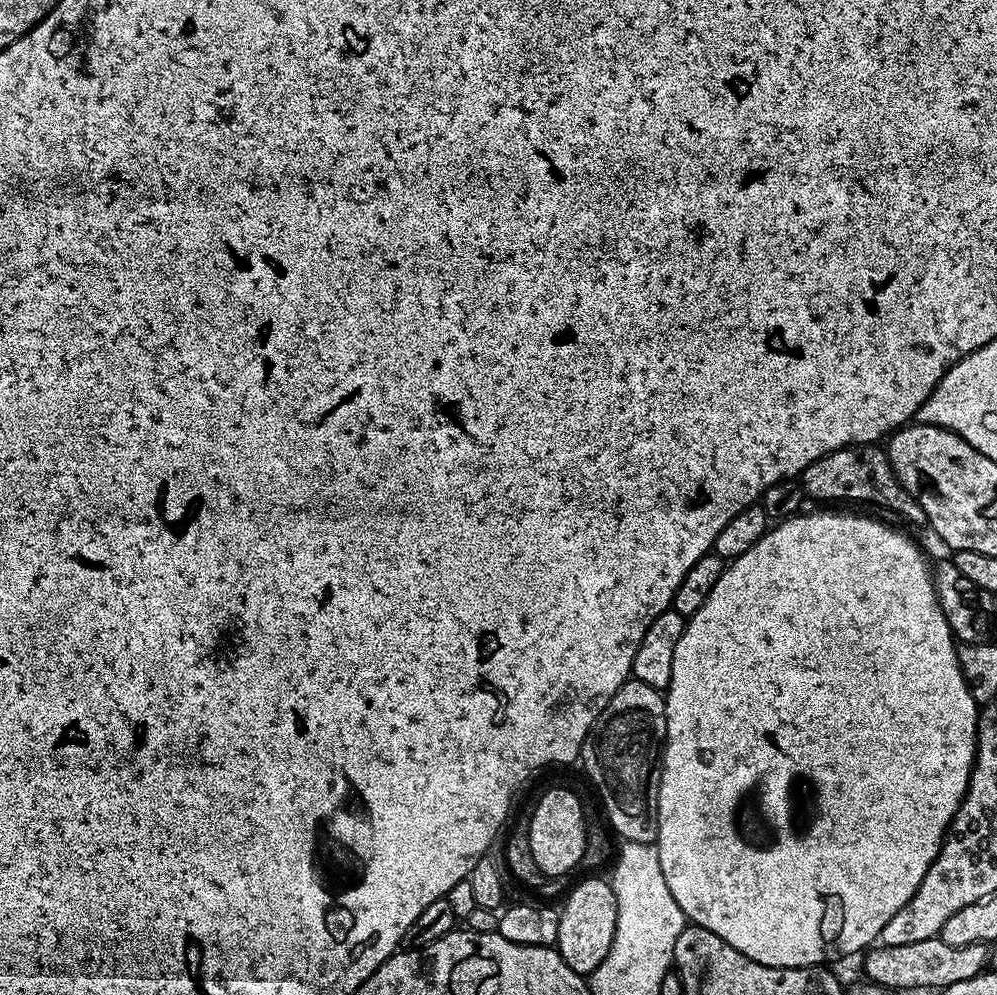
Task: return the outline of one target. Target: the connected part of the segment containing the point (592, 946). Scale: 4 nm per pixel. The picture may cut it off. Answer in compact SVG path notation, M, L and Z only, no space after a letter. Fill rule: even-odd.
M607 879L584 880L572 888L572 893L564 900L564 908L559 909L558 938L555 949L578 975L587 977L606 958L610 942L614 942L614 926L618 922L618 902L614 890Z

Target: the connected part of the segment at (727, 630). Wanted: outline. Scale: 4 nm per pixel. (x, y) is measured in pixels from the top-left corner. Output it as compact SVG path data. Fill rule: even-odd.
M807 512L779 521L775 527L764 533L763 538L754 542L754 546L750 546L746 554L737 556L725 567L722 578L718 578L718 583L715 584L714 590L710 590L706 602L702 602L702 606L693 616L687 617L682 638L678 638L678 646L674 650L674 674L670 674L670 682L664 696L666 734L660 766L658 834L655 846L658 850L658 862L662 862L662 875L666 877L666 886L670 886L674 902L682 906L685 917L692 924L710 930L710 934L718 934L718 938L722 938L722 942L730 942L730 946L734 946L738 954L746 954L746 958L762 962L762 966L775 968L801 968L811 964L828 966L833 963L831 960L840 960L843 956L854 955L855 952L863 953L879 941L882 926L886 926L886 922L890 922L890 918L894 918L894 914L898 914L898 910L902 910L902 906L906 906L906 902L914 898L934 858L938 858L948 828L968 792L970 774L976 761L976 727L981 713L972 697L972 687L968 685L968 680L960 669L958 641L952 634L951 626L946 622L946 614L936 593L934 572L930 564L928 568L928 560L924 557L923 550L906 533L899 532L898 529L891 528L872 516L855 516L852 512Z

